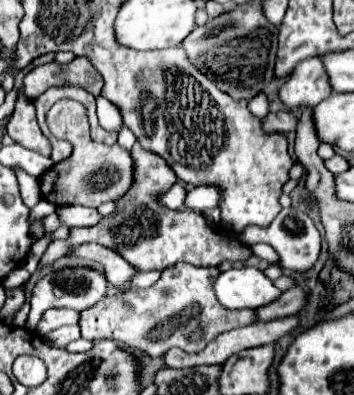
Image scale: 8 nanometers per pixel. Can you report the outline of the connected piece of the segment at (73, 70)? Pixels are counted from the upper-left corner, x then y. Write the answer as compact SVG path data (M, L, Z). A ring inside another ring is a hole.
M75 58L69 64L43 64L33 68L23 80L23 94L35 100L47 88L61 86L61 84L77 84L83 86L89 94L99 96L103 88L101 74L91 66L87 58Z

